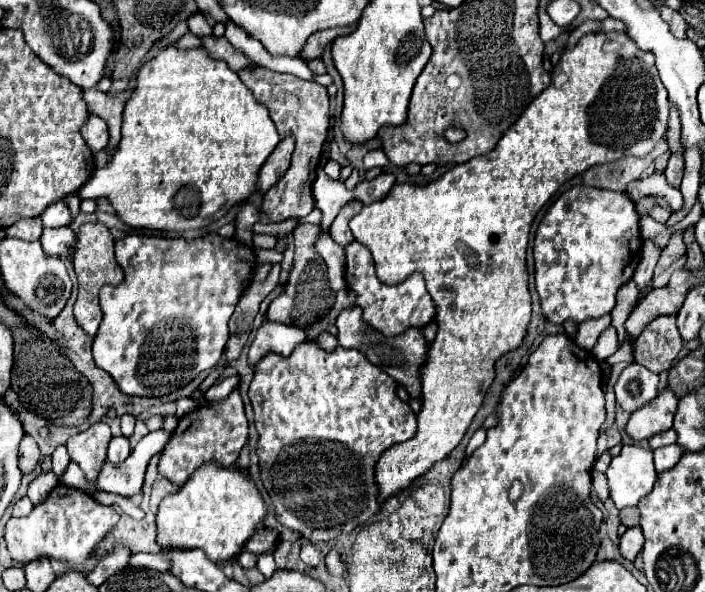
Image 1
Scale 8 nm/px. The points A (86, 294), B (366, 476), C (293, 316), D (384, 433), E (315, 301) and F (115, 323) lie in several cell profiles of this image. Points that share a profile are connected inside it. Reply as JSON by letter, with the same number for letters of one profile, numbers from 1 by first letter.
{"A":1,"B":2,"C":3,"D":2,"E":3,"F":4}

